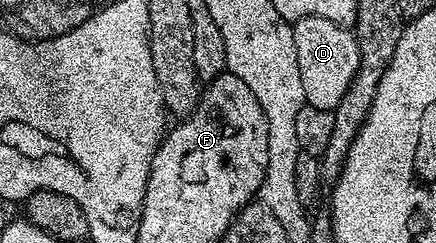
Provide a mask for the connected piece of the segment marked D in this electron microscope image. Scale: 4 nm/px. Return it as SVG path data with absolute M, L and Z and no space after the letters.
M318 16L301 18L292 27L306 104L313 108L334 110L348 91L353 74L360 65L360 53L354 32Z

